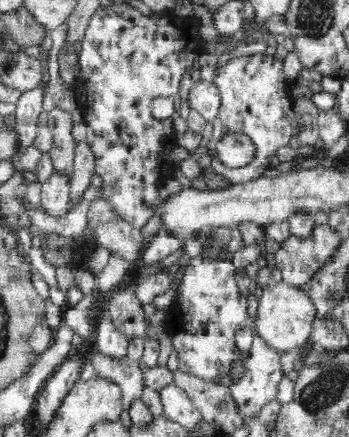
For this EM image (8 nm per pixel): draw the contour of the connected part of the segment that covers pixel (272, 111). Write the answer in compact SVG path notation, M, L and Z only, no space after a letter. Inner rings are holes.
M255 53L229 60L224 67L216 68L215 85L221 93L221 106L217 118L213 120L213 131L207 143L208 153L212 158L210 171L215 171L229 184L243 184L265 174L270 168L271 156L277 154L279 148L289 147L289 140L294 138L293 129L295 110L291 103L291 94L285 81L281 55ZM241 132L255 143L255 156L249 164L241 168L225 166L216 155L216 144L227 133Z

